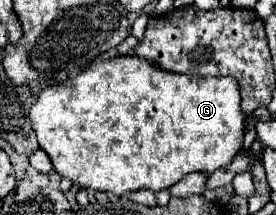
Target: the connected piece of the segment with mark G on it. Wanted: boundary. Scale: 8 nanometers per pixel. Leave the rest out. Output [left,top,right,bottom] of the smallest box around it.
[30,55,246,197]

